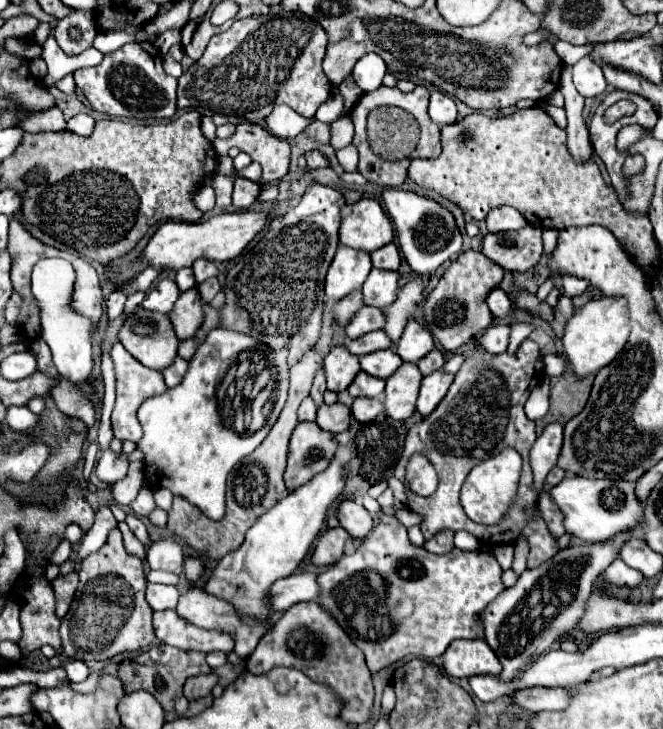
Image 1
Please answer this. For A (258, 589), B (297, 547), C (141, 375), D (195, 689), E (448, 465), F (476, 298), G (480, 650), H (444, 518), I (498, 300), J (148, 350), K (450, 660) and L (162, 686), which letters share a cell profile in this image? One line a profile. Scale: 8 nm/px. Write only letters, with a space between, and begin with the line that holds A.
A B
C
D
E H
F
G K
I
J
L

